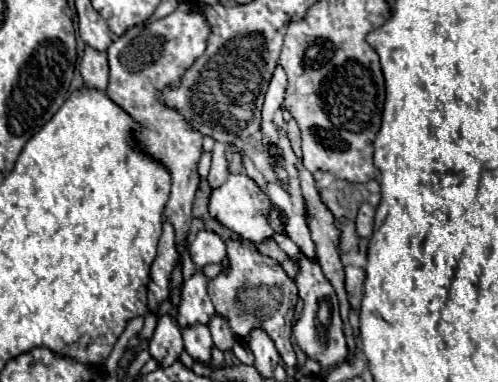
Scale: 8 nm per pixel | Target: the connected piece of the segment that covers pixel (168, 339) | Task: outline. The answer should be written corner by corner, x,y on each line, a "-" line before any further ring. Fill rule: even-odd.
162,314
158,318
158,326
154,330
154,336
148,348
150,348
152,358
156,358
160,366
170,366
184,350
180,326
174,322
170,314

